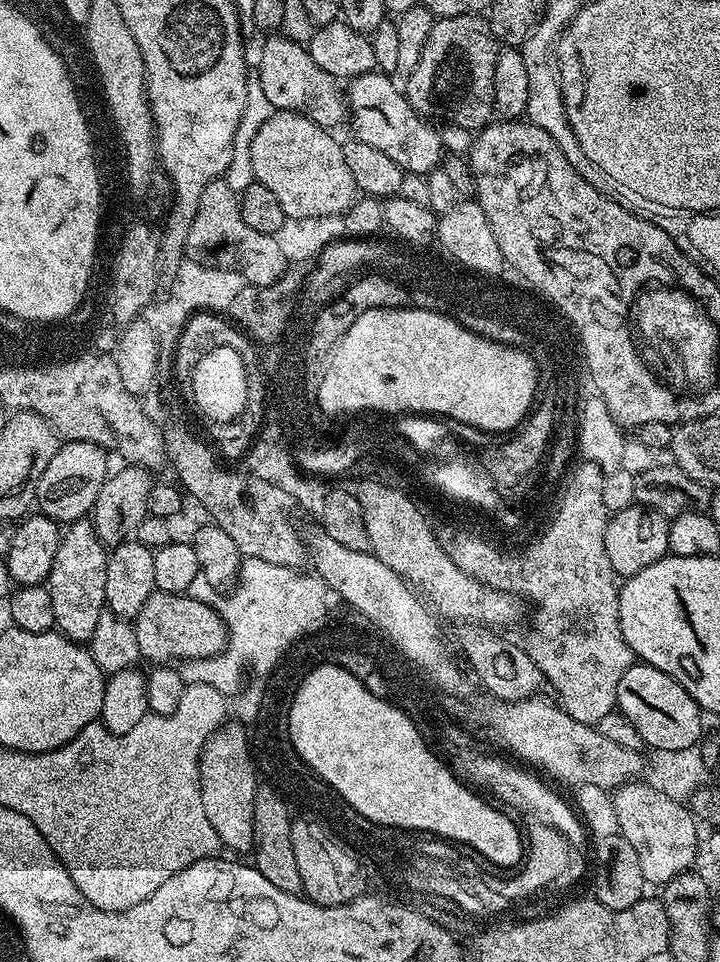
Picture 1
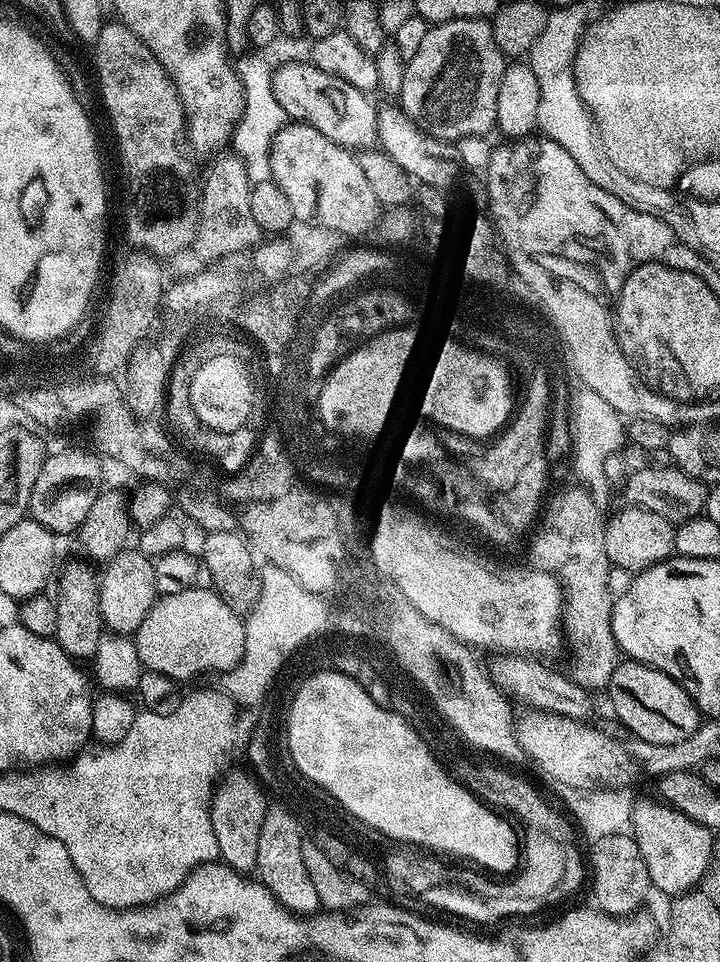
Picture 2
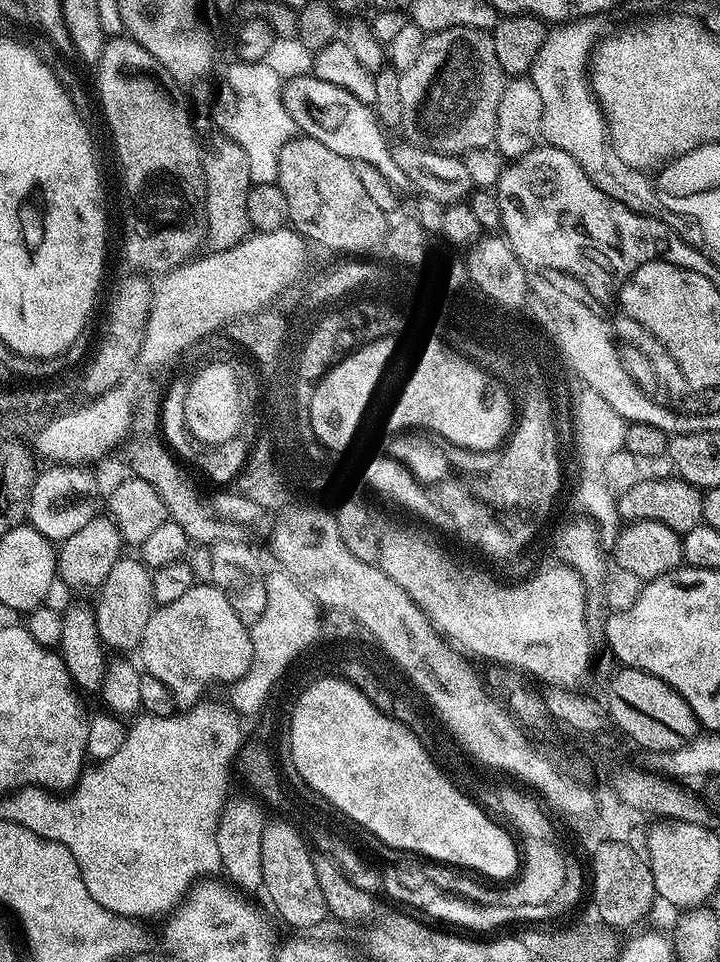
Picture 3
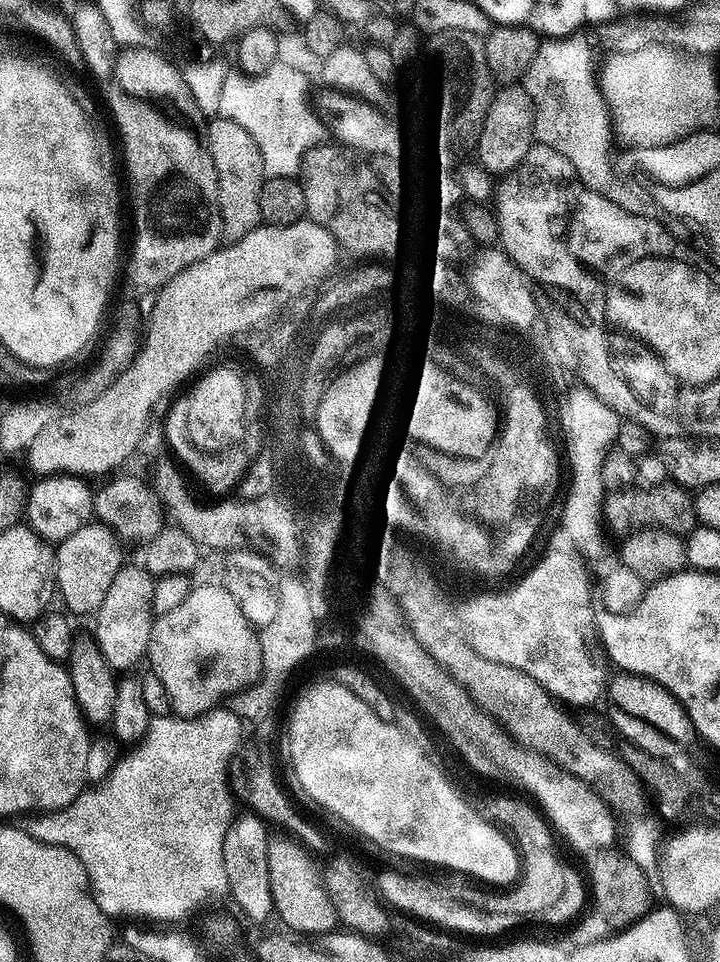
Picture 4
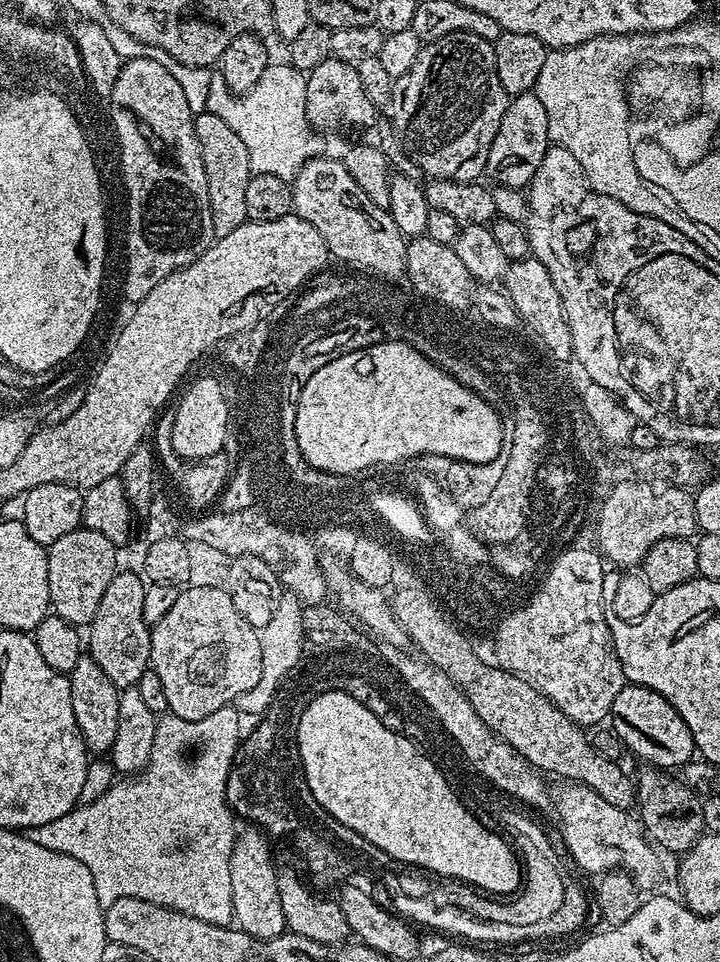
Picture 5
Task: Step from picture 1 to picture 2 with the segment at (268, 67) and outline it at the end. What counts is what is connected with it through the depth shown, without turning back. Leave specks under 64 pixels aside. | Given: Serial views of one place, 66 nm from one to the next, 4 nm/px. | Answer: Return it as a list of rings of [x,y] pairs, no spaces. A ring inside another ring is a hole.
[[[307,59],[292,60],[277,67],[272,74],[272,90],[285,117],[309,124],[331,142],[349,150],[363,150],[377,143],[376,108],[368,101],[371,99],[350,86],[350,82],[318,70]]]

